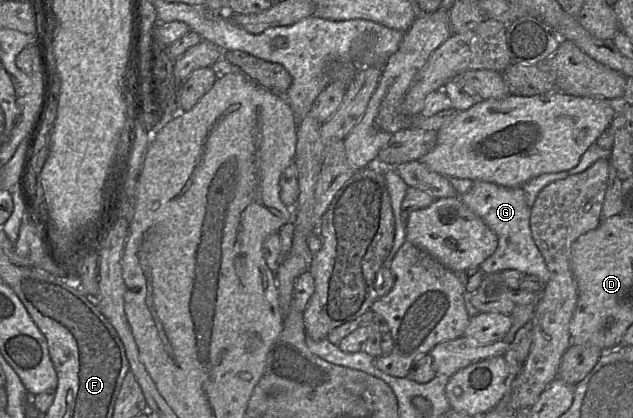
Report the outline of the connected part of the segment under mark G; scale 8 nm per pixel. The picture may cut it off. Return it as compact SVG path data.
M474 181L471 189L460 195L463 203L497 235L498 247L485 259L480 268L485 274L514 269L526 275L536 276L543 284L549 280L545 260L535 244L530 218L532 208L528 206L522 187L503 187L486 181Z

